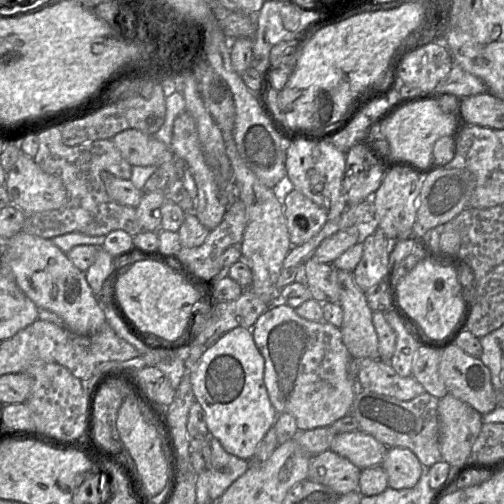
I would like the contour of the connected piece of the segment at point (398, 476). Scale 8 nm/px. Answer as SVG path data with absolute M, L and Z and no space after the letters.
M404 447L389 448L381 465L387 472L389 487L397 490L414 487L428 469L410 449Z

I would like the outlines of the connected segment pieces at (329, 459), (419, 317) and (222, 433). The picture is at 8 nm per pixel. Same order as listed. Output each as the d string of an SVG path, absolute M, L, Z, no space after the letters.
M328 449L311 456L307 479L343 495L358 490L361 471L347 458Z
M423 259L396 285L398 301L406 313L432 339L444 339L460 319L464 305L462 286L453 268Z
M236 327L202 354L191 373L195 400L204 411L211 436L219 440L226 452L243 460L252 458L278 416L264 383L264 368L264 358L254 342L252 330Z

